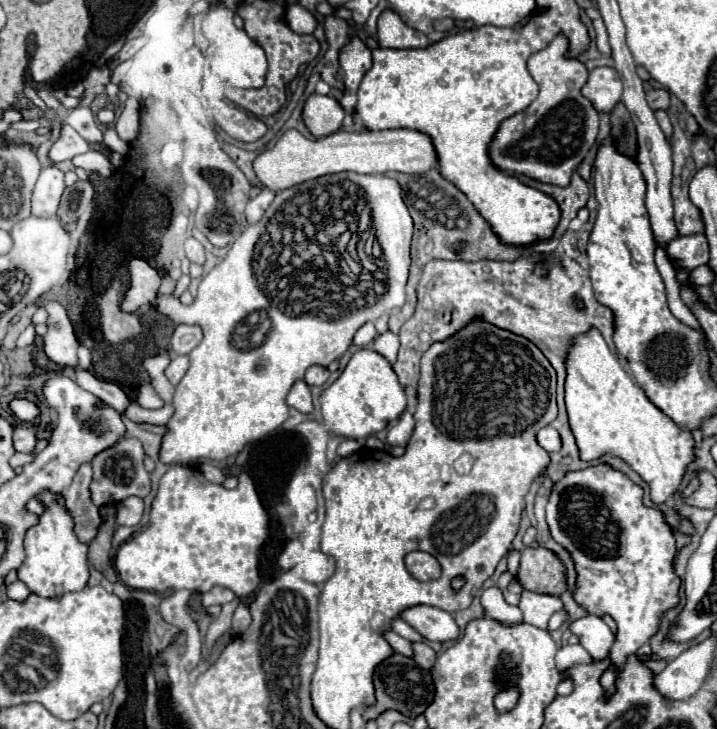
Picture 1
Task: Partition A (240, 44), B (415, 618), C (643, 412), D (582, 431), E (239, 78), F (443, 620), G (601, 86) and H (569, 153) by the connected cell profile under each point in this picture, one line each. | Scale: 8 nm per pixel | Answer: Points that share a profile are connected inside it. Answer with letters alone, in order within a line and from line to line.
A E
B F
C D
G
H

